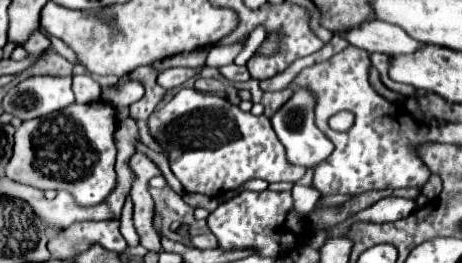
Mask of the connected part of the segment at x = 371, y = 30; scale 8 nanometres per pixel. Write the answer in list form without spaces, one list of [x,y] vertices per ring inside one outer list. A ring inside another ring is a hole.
[[[368,21],[368,25],[360,25],[360,29],[352,29],[352,33],[338,33],[346,37],[346,41],[354,47],[362,47],[370,53],[414,53],[422,47],[420,41],[412,39],[404,29],[384,21]]]

